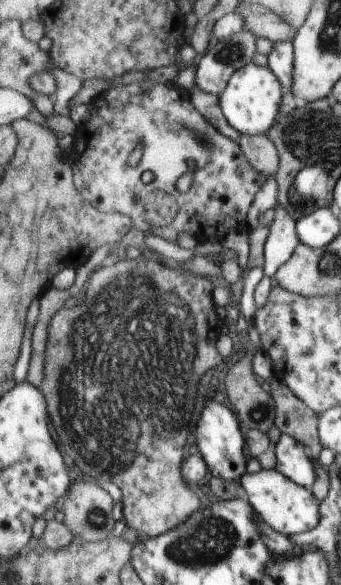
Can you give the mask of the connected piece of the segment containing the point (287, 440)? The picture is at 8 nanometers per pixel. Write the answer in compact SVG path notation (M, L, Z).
M282 434L276 447L278 467L281 473L293 478L310 490L318 480L318 465L308 453L304 443L289 434Z

